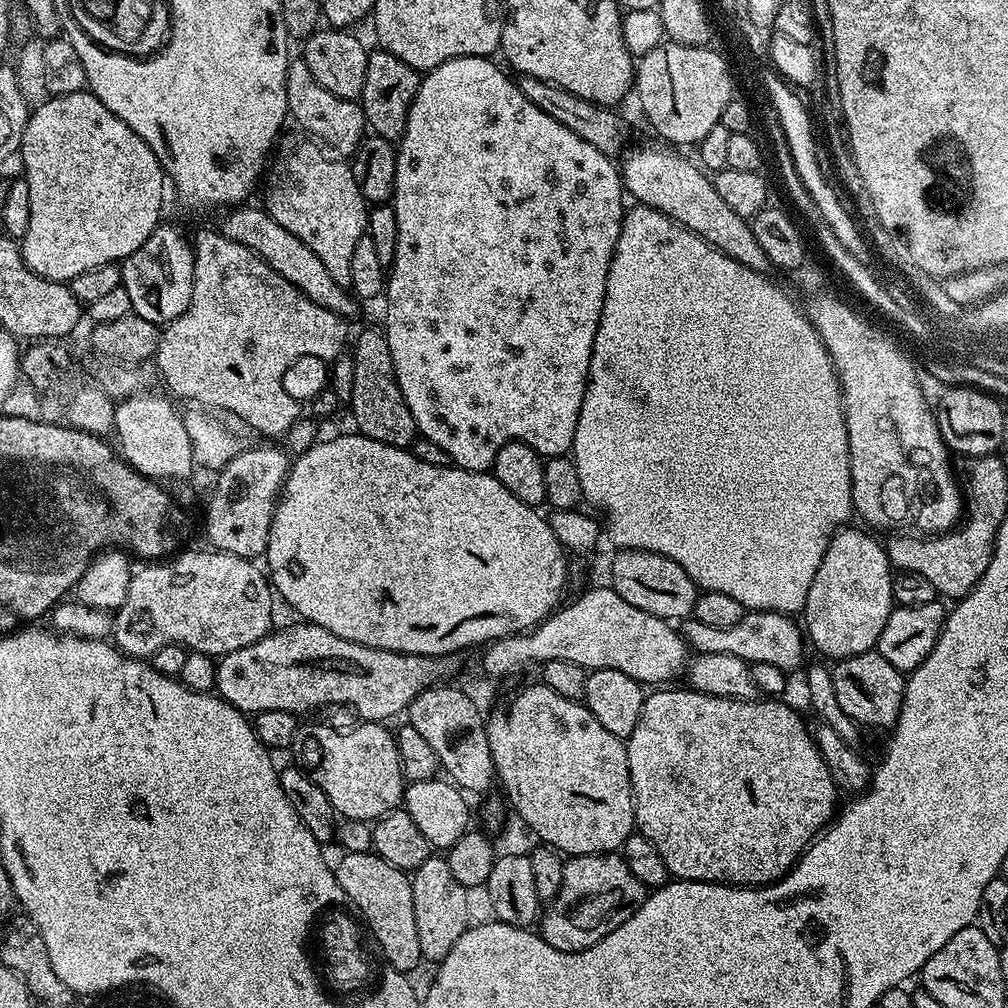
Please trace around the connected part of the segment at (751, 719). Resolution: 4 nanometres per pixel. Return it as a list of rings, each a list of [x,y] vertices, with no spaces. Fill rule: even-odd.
[[[684,686],[672,688],[669,692],[660,691],[664,690],[652,690],[645,695],[638,726],[634,726],[634,734],[630,734],[626,741],[628,769],[632,779],[634,824],[639,835],[645,836],[656,847],[658,854],[662,854],[662,862],[666,862],[669,873],[677,880],[707,880],[714,884],[733,886],[763,886],[781,880],[808,845],[832,823],[838,811],[838,789],[818,750],[815,735],[790,705],[780,704],[784,702],[776,698],[732,700],[694,692]]]

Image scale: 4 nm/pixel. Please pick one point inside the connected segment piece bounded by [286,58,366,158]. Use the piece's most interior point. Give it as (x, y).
(340, 122)

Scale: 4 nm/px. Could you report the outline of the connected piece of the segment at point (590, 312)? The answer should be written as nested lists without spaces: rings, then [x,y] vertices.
[[[459,56],[453,60],[442,62],[421,79],[420,89],[416,91],[416,97],[410,106],[406,130],[398,141],[396,149],[396,181],[394,182],[394,190],[390,201],[398,214],[398,246],[394,250],[394,258],[390,265],[390,271],[386,276],[386,297],[388,296],[386,335],[390,346],[390,354],[392,355],[396,381],[402,390],[402,398],[406,402],[410,414],[414,414],[417,433],[430,438],[430,442],[435,442],[436,445],[442,446],[442,450],[446,450],[446,454],[454,461],[455,467],[465,468],[471,472],[489,471],[494,458],[498,454],[498,450],[502,450],[502,446],[508,443],[509,440],[520,440],[526,446],[530,446],[535,450],[539,456],[545,458],[571,453],[574,430],[578,426],[578,414],[582,410],[582,402],[586,394],[586,386],[588,385],[588,371],[590,370],[590,358],[592,357],[592,347],[594,346],[594,334],[600,325],[600,315],[602,314],[604,299],[606,298],[606,278],[608,277],[616,243],[620,237],[620,223],[624,221],[626,211],[626,203],[624,204],[626,193],[622,183],[622,172],[617,165],[616,168],[612,165],[615,164],[613,157],[595,149],[584,138],[574,134],[574,130],[568,130],[566,126],[562,126],[557,119],[550,117],[549,114],[546,114],[546,111],[540,109],[534,102],[530,102],[529,98],[526,98],[526,95],[520,89],[519,83],[515,79],[512,81],[507,76],[509,73],[503,67],[500,69],[494,61],[495,59],[487,56]]]

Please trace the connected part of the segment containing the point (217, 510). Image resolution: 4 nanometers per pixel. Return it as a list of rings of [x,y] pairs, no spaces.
[[[283,447],[248,448],[241,450],[226,467],[219,469],[210,488],[212,497],[208,500],[208,513],[204,516],[204,528],[208,531],[208,540],[213,549],[226,554],[240,556],[244,560],[255,561],[256,556],[263,557],[268,550],[268,534],[272,525],[272,514],[276,501],[280,498],[280,489],[288,476],[290,456]]]

